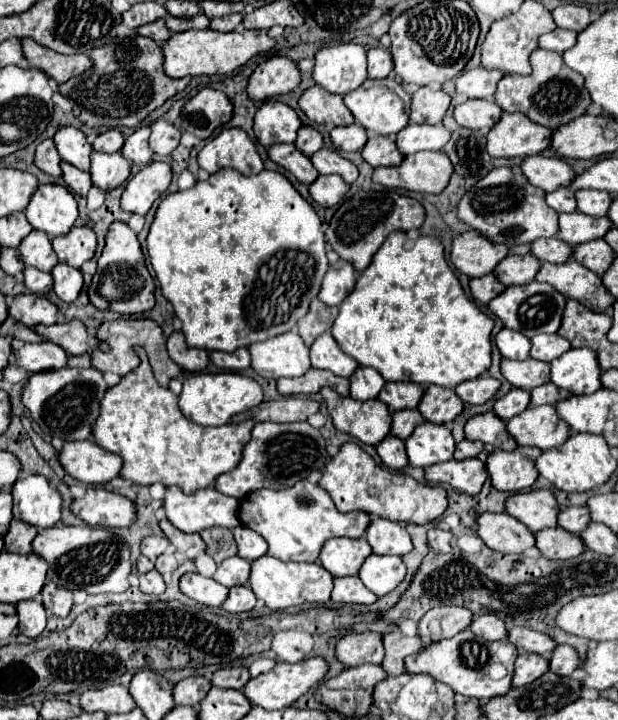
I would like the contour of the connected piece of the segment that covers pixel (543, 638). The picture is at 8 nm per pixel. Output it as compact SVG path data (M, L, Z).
M511 627L507 631L507 641L513 643L517 649L545 655L545 657L549 657L551 651L555 649L555 641L551 637L533 629L525 629L525 627Z

